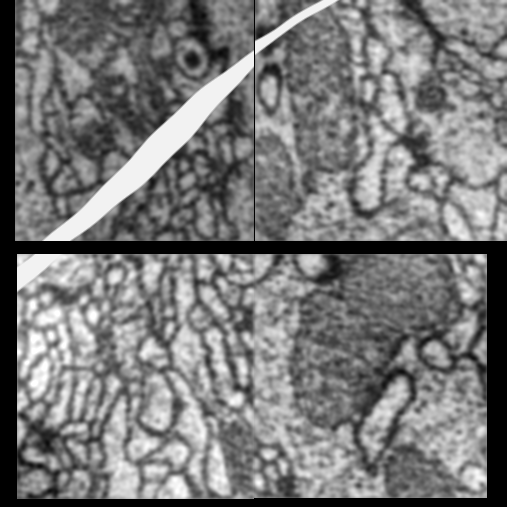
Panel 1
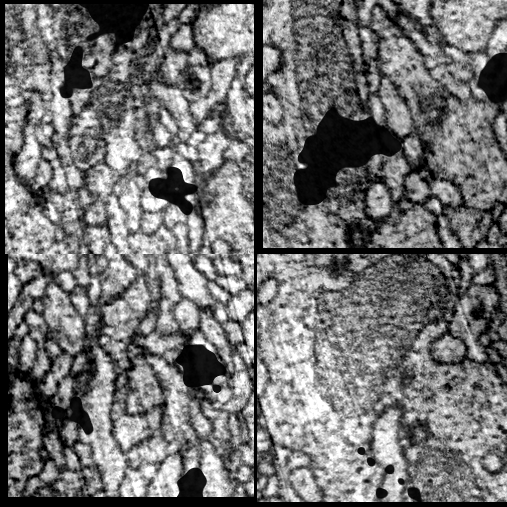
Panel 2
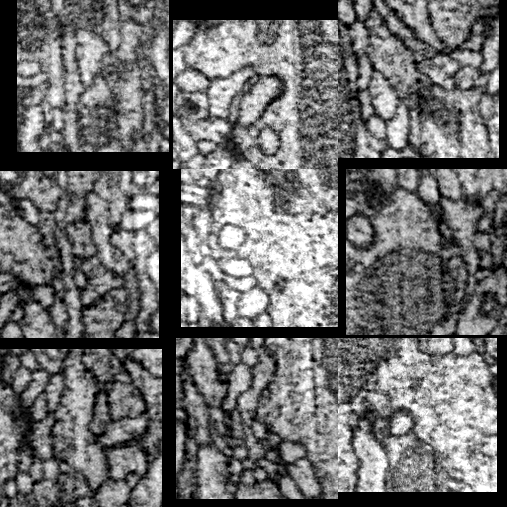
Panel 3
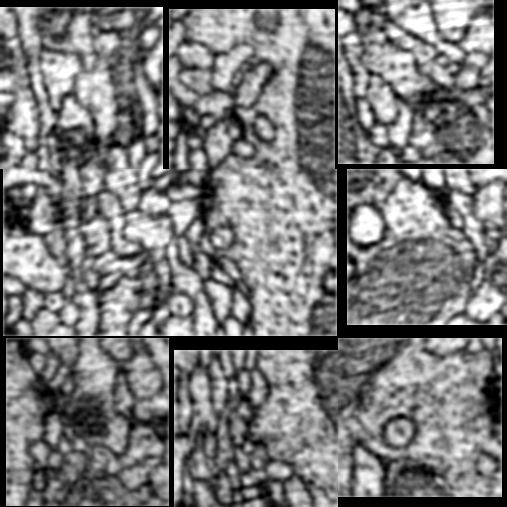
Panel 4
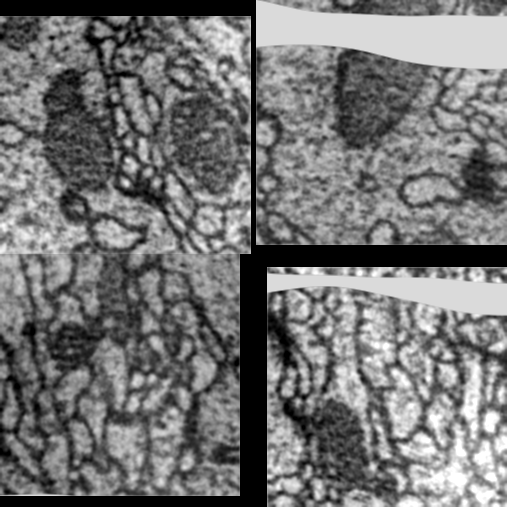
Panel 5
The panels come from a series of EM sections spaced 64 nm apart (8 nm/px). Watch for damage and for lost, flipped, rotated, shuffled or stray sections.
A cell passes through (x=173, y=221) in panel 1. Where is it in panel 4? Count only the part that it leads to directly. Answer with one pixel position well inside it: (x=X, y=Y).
(x=152, y=200)

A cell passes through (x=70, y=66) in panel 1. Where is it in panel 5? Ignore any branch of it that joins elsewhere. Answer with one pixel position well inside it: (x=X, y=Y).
(x=59, y=272)

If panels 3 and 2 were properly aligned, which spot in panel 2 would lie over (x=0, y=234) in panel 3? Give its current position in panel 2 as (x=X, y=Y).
(x=21, y=232)

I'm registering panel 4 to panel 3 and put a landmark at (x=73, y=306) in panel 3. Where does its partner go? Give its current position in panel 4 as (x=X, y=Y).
(x=86, y=307)

